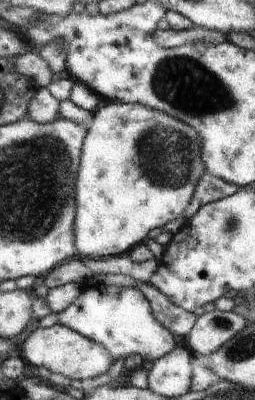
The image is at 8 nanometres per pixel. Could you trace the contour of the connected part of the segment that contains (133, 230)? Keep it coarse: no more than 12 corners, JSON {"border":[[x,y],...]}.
{"border":[[144,104],[88,122],[74,258],[124,255],[204,177],[192,126]]}

